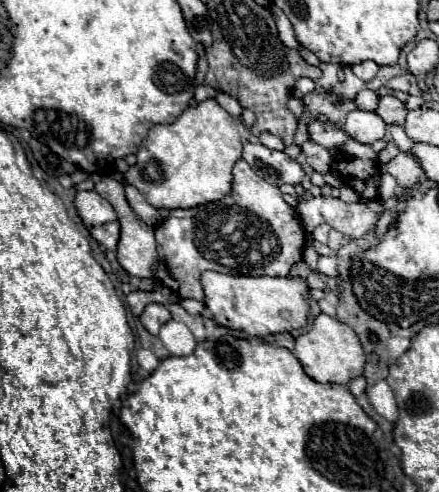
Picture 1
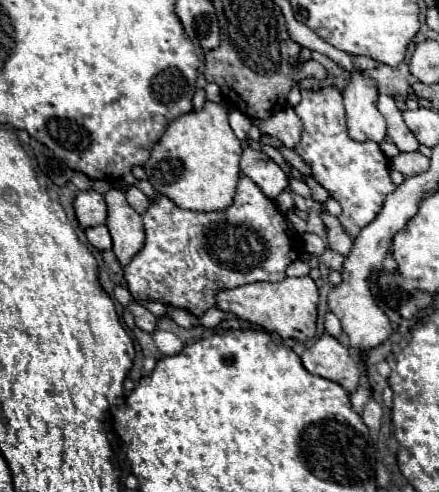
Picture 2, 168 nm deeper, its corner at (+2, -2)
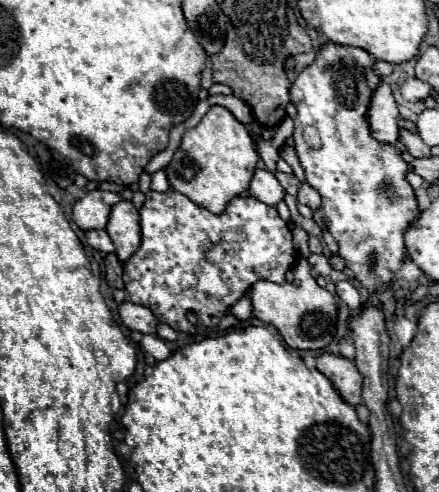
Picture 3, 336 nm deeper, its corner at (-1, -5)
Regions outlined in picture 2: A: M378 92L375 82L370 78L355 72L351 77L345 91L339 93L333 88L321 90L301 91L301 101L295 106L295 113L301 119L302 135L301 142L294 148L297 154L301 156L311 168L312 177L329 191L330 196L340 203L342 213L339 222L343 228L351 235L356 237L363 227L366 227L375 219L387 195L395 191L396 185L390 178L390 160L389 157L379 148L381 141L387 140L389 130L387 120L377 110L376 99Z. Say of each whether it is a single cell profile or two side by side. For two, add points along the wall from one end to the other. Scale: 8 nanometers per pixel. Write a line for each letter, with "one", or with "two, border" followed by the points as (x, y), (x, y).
A: two, border (342, 93), (347, 133), (358, 142), (373, 140), (378, 143)

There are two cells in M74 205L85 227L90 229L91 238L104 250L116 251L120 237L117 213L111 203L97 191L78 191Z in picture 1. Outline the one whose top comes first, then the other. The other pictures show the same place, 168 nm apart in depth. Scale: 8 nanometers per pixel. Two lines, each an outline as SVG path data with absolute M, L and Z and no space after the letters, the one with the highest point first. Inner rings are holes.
M78 191L74 205L85 227L92 228L117 221L117 213L111 203L101 197L97 191Z
M118 221L105 223L90 228L91 238L99 243L104 250L116 251L120 237L120 226Z

